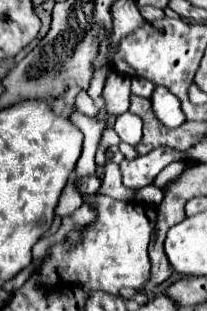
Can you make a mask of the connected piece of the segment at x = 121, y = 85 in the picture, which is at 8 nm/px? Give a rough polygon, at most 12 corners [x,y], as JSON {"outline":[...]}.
{"outline":[[113,69],[103,99],[107,113],[117,117],[129,109],[131,77]]}

